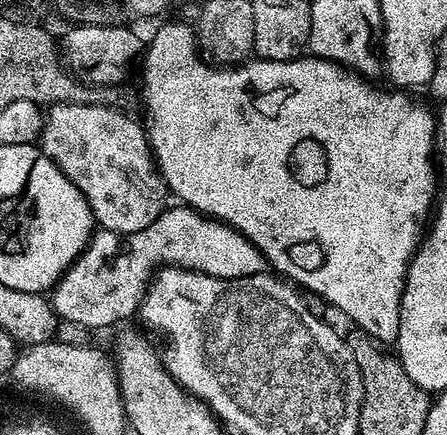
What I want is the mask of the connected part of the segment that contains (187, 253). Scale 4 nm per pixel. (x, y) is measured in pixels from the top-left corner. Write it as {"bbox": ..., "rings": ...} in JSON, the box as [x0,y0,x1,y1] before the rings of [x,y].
{"bbox":[49,206,265,328],"rings":[[[172,206],[164,207],[163,212],[149,226],[145,226],[145,230],[137,230],[130,232],[128,236],[120,236],[117,232],[105,232],[102,230],[92,231],[91,240],[87,244],[87,249],[75,259],[63,277],[56,282],[55,287],[49,293],[51,307],[55,309],[56,317],[60,321],[68,320],[71,324],[80,324],[83,328],[107,328],[110,324],[115,324],[118,320],[127,320],[130,316],[134,317],[138,313],[139,305],[142,304],[144,296],[147,295],[147,289],[153,279],[153,273],[161,268],[188,268],[194,272],[204,272],[210,276],[216,276],[222,280],[236,280],[237,278],[245,278],[246,276],[258,276],[264,271],[265,261],[261,250],[257,250],[257,246],[253,246],[253,242],[249,242],[249,238],[245,238],[235,228],[230,228],[228,224],[223,224],[220,220],[212,220],[205,218],[203,213],[196,212],[195,209],[186,206],[175,206],[179,208],[171,208]]]}

